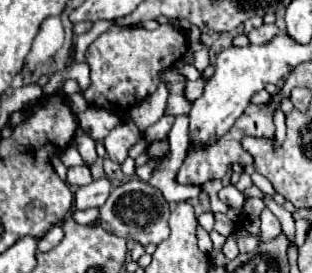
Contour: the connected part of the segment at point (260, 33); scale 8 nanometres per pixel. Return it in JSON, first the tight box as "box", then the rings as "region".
{"box":[247,24,279,44],"region":[[[263,24],[261,28],[253,28],[247,36],[249,36],[251,44],[263,44],[263,42],[269,42],[271,38],[275,38],[275,34],[279,34],[279,28],[275,24]]]}

